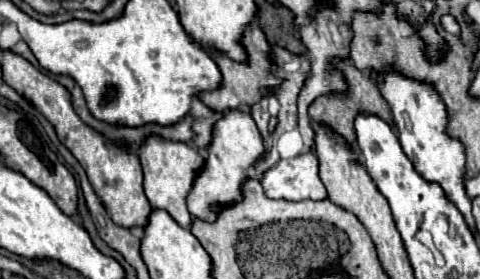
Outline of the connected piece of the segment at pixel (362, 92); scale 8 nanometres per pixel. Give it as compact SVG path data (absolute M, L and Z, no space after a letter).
M335 62L343 72L345 72L345 78L351 86L349 94L347 96L323 96L323 98L317 98L311 108L309 108L309 116L313 120L313 126L315 124L321 124L321 126L327 126L331 128L335 134L339 134L341 138L345 138L345 142L351 144L351 148L355 148L355 128L353 128L353 120L359 116L359 114L373 114L373 116L379 116L381 120L385 120L387 124L393 126L393 116L389 116L389 104L385 104L385 98L381 96L379 88L375 82L371 82L371 78L363 72L359 72L353 62Z

